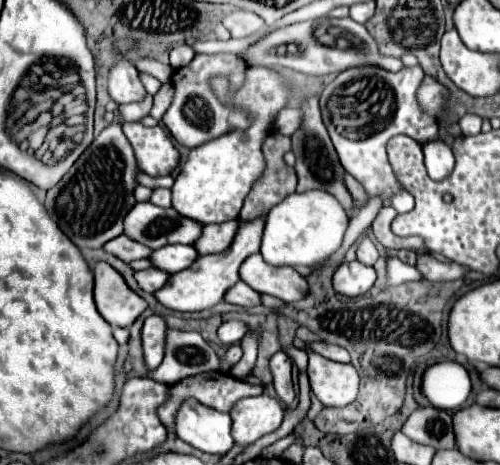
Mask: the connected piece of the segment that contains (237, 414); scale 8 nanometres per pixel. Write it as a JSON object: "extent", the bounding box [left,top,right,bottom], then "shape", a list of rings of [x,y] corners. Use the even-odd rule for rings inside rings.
{"extent":[229,394,283,446],"shape":[[[265,394],[255,398],[243,398],[235,402],[229,416],[233,420],[231,436],[237,446],[247,446],[261,436],[275,432],[283,420],[283,404]]]}

